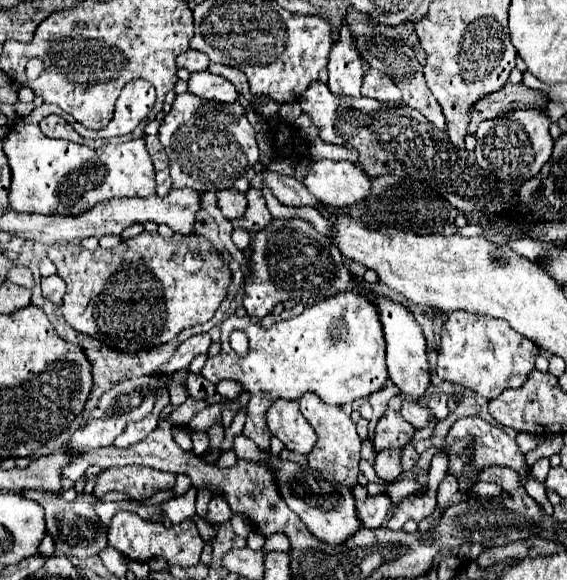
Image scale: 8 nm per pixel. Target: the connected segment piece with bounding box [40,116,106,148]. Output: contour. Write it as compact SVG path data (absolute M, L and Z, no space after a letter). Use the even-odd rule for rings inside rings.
M48 116L40 122L40 130L48 136L48 138L64 138L64 140L72 140L78 144L86 144L90 148L98 148L102 144L106 144L106 140L88 140L82 138L62 116Z

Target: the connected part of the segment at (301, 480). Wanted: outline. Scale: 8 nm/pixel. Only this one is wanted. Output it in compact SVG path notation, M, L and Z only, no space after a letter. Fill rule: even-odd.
M282 450L280 456L268 458L272 468L276 468L276 478L280 482L280 494L284 496L284 502L300 516L300 520L308 526L308 530L326 544L344 544L348 538L352 538L362 522L356 512L356 498L350 488L344 488L340 482L332 480L328 474L322 474L308 466L306 456L294 454L290 450Z

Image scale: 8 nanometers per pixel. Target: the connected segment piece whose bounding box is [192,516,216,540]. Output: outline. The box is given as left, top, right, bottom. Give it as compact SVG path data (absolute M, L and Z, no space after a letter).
M194 516L192 522L196 524L196 528L198 528L198 532L200 532L200 536L202 536L204 540L210 540L210 538L216 536L216 526L210 526L210 524L208 524L206 520L202 520L200 516Z

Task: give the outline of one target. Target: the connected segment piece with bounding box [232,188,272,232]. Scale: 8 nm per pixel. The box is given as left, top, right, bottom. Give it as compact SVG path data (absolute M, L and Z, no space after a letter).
M250 188L246 192L246 198L248 198L248 212L244 214L244 220L232 220L232 224L234 228L246 228L250 232L260 232L262 228L266 228L272 222L264 196L260 188Z

